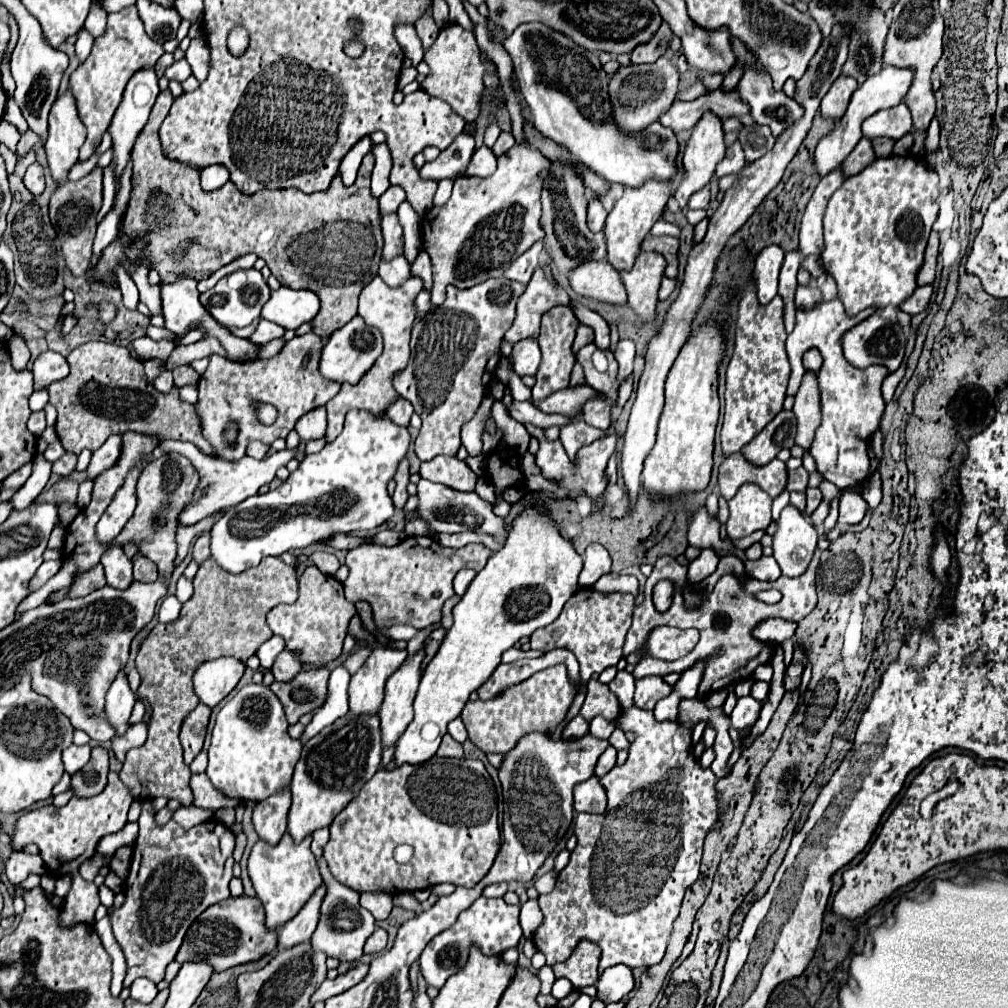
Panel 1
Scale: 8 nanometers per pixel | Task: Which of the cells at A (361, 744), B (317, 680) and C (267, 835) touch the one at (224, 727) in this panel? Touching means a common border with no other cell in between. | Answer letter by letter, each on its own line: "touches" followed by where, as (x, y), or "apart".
A: touches (295, 765)
B: touches (281, 703)
C: touches (273, 794)

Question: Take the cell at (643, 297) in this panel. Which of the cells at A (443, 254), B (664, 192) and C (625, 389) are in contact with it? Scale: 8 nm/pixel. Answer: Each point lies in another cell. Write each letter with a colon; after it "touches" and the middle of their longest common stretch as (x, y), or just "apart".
A: apart
B: touches (633, 264)
C: apart

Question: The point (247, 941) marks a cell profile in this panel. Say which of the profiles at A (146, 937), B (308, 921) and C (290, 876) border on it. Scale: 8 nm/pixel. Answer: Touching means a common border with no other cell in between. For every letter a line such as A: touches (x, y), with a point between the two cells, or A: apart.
A: touches (195, 919)
B: touches (277, 940)
C: touches (264, 915)

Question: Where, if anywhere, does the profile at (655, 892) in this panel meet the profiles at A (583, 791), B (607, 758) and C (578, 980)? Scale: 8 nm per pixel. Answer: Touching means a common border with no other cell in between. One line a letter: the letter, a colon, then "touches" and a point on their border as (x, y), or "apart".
A: touches (606, 801)
B: touches (609, 770)
C: touches (577, 945)

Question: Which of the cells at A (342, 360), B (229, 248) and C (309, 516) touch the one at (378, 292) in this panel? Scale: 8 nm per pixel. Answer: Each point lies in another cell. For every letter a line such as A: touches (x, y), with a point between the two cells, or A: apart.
A: touches (379, 354)
B: touches (361, 292)
C: touches (351, 410)

